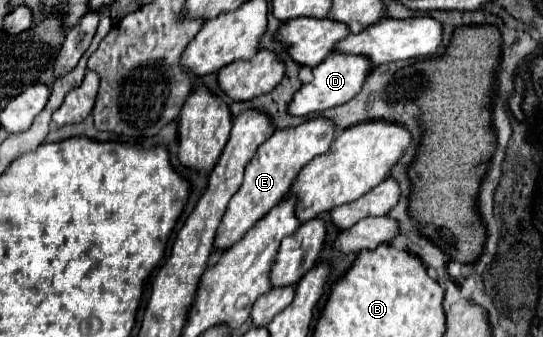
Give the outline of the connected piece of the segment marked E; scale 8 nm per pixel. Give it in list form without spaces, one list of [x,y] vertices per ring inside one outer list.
[[[324,117],[308,119],[298,127],[276,129],[274,135],[268,141],[264,141],[264,145],[256,151],[256,155],[246,165],[244,183],[228,203],[228,209],[218,227],[214,245],[236,243],[260,217],[264,217],[290,191],[290,185],[294,183],[302,167],[306,167],[308,161],[320,155],[322,151],[330,149],[330,145],[336,139],[336,129],[338,127],[334,125],[334,121],[324,119]]]

